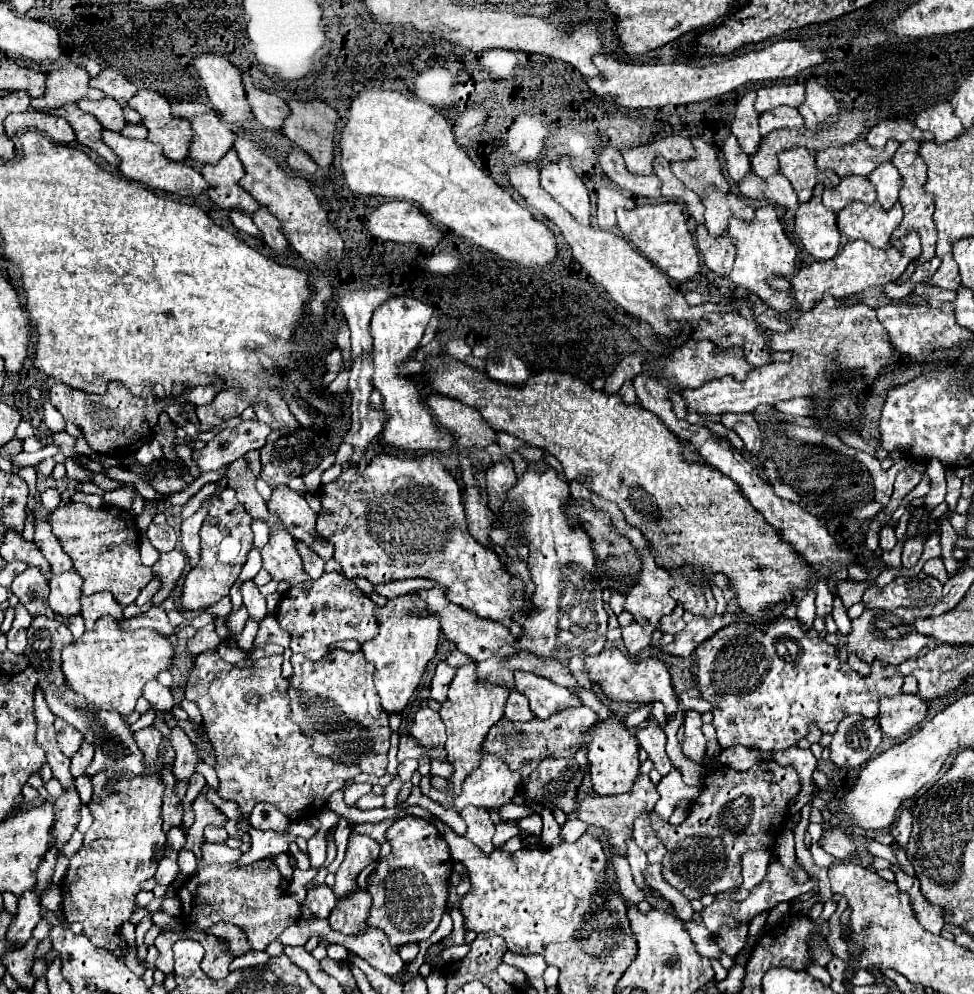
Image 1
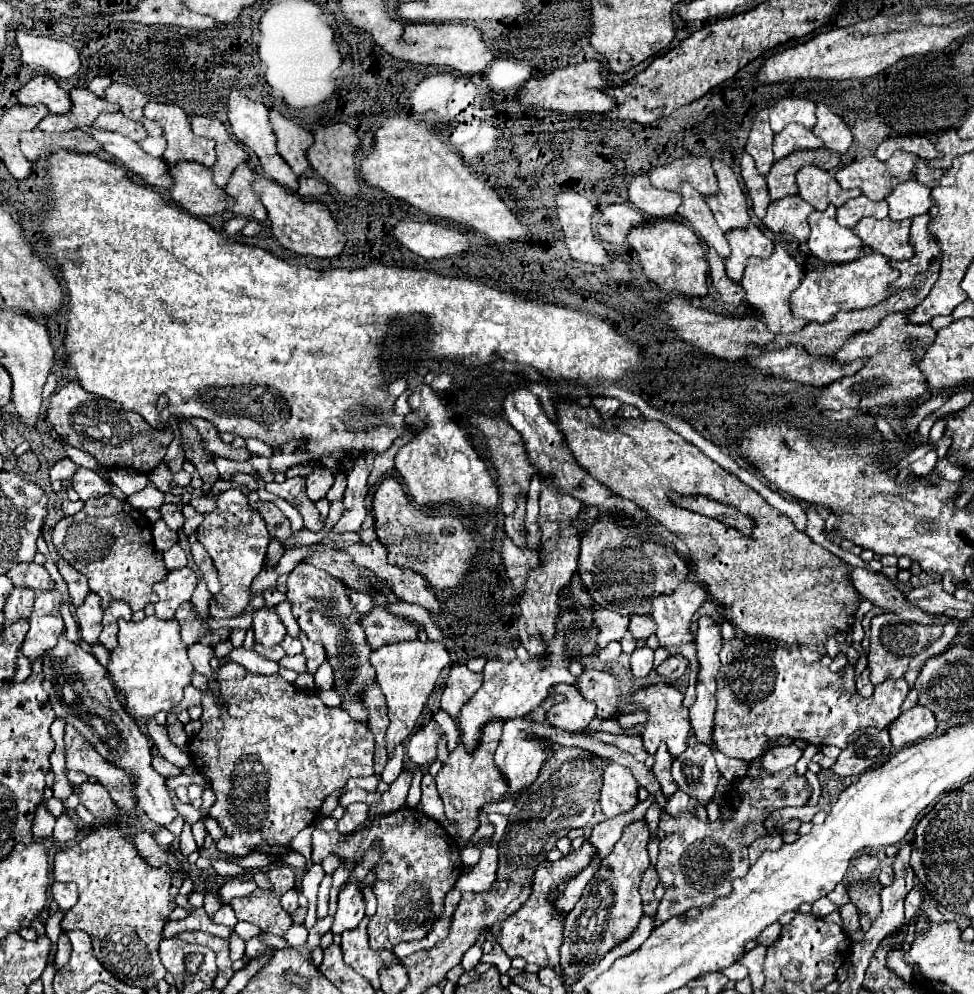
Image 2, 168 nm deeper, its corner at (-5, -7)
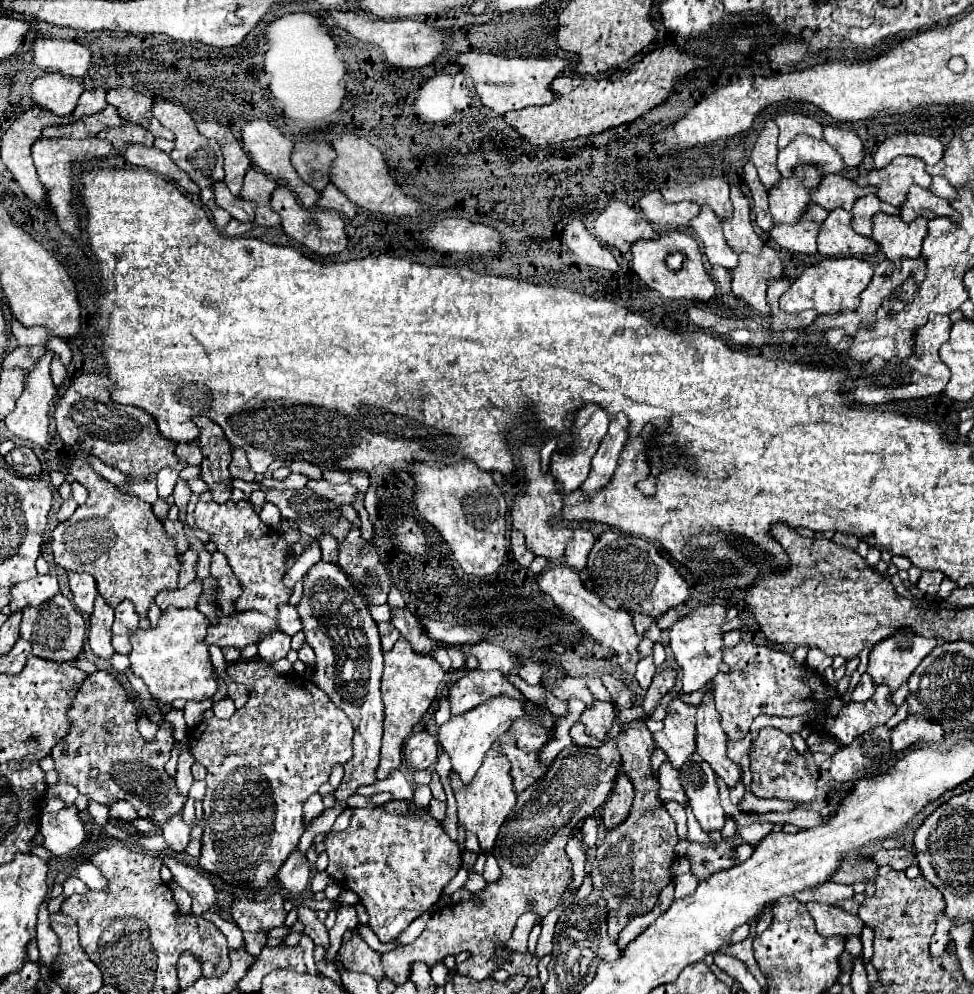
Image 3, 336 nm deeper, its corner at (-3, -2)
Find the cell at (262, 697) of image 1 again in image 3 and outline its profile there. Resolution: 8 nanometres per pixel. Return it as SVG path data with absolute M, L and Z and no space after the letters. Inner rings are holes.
M261 658L229 662L227 676L249 690L247 704L229 720L203 720L187 734L189 752L195 762L207 768L207 794L203 800L203 848L199 864L219 874L229 884L247 884L247 888L265 888L279 872L287 856L297 848L305 830L303 804L321 784L329 780L335 764L345 764L353 756L353 726L341 708L329 696L303 676L281 676Z

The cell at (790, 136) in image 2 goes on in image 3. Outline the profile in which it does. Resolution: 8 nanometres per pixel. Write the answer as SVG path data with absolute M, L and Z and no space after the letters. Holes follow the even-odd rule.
M797 136L797 140L789 142L789 146L779 150L777 166L783 178L791 176L791 168L795 164L809 164L809 162L819 164L823 174L835 174L845 170L841 156L825 140L813 140L811 136Z

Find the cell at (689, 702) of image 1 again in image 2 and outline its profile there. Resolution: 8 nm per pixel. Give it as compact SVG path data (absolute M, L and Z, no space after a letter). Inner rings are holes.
M683 581L681 589L677 589L673 595L661 595L661 597L655 597L653 599L653 613L651 617L655 619L657 623L657 639L659 639L659 645L663 645L671 655L683 655L687 661L689 661L689 687L685 691L685 705L691 707L695 703L695 685L697 685L697 673L699 673L699 661L697 661L697 647L695 647L695 639L691 635L691 617L697 613L697 609L709 601L707 593L693 581Z

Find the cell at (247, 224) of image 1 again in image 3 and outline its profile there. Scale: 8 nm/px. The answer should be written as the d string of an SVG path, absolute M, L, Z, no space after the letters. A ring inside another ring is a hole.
M157 100L157 102L153 104L153 116L155 116L165 128L169 128L169 130L175 134L175 148L173 148L173 152L171 152L169 156L171 156L171 160L173 160L181 170L185 170L185 172L189 174L189 178L201 188L201 194L199 194L199 196L201 196L201 202L213 212L213 218L215 218L217 228L223 230L223 228L229 224L231 216L229 216L225 210L215 208L215 204L213 204L213 192L211 192L211 184L213 184L215 180L223 180L223 156L221 156L219 144L217 144L215 140L205 138L205 136L201 136L201 134L197 132L195 124L193 124L193 118L185 112L183 106L177 106L177 104L167 102L167 100Z

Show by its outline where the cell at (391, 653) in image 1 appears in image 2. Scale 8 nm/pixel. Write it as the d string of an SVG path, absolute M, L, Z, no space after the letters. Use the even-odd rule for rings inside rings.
M401 641L395 645L383 645L371 653L371 665L377 671L377 683L385 695L387 701L387 711L389 711L389 729L387 729L387 753L391 757L393 749L401 745L411 733L413 727L431 695L435 689L435 683L443 671L445 665L449 665L449 653L445 651L443 645L433 643L433 641Z

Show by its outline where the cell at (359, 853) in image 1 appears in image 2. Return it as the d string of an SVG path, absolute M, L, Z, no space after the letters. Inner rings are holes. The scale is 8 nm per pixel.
M357 883L347 885L345 891L341 891L339 901L337 901L337 913L335 913L335 921L331 931L335 935L341 935L343 931L355 929L355 925L359 925L359 921L365 917L365 901L363 895L357 889Z

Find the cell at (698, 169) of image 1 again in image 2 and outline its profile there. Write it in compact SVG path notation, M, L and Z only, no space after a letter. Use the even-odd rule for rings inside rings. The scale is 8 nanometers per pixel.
M713 161L713 169L719 181L719 189L721 193L715 197L705 197L705 201L709 203L709 207L713 209L713 215L719 223L719 227L729 233L735 229L747 229L751 219L747 213L747 199L745 193L735 177L735 173L731 171L729 165L725 165L723 161Z

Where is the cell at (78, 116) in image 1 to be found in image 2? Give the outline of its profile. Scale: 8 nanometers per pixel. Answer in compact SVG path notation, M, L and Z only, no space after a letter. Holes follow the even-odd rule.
M93 127L87 129L87 133L91 133L99 143L103 143L105 151L113 155L117 161L121 161L121 165L131 175L139 177L139 181L155 189L171 189L173 179L169 175L169 167L163 157L151 157L139 147L139 143L119 133L107 133Z

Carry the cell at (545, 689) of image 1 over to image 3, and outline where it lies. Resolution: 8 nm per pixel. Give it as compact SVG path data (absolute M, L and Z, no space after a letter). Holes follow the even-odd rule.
M593 698L593 704L587 706L581 716L579 716L579 722L585 726L585 732L603 740L607 730L611 728L611 722L613 722L613 706L609 702L601 702L597 698Z

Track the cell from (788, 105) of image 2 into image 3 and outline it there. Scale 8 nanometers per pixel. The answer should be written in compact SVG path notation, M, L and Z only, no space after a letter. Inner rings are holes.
M783 112L775 116L775 124L779 126L779 148L785 148L797 134L809 134L813 138L823 138L823 130L819 122L801 112Z

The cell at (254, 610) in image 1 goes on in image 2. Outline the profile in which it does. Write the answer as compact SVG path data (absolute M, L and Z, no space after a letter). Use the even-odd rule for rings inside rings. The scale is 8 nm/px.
M257 611L255 619L253 619L253 631L255 631L255 639L265 645L265 647L275 647L283 641L285 637L285 625L281 623L281 619L277 617L277 613L273 611Z

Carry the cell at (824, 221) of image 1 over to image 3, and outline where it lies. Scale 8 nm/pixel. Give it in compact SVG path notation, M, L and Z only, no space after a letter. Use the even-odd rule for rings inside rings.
M835 208L829 212L827 220L819 228L817 250L823 256L837 258L837 256L871 254L877 250L877 244L851 228L851 212Z

